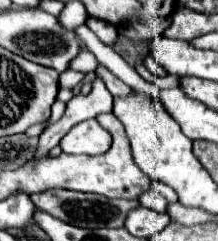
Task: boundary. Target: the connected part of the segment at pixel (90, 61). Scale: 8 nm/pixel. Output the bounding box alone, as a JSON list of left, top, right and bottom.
[69,44,98,73]

